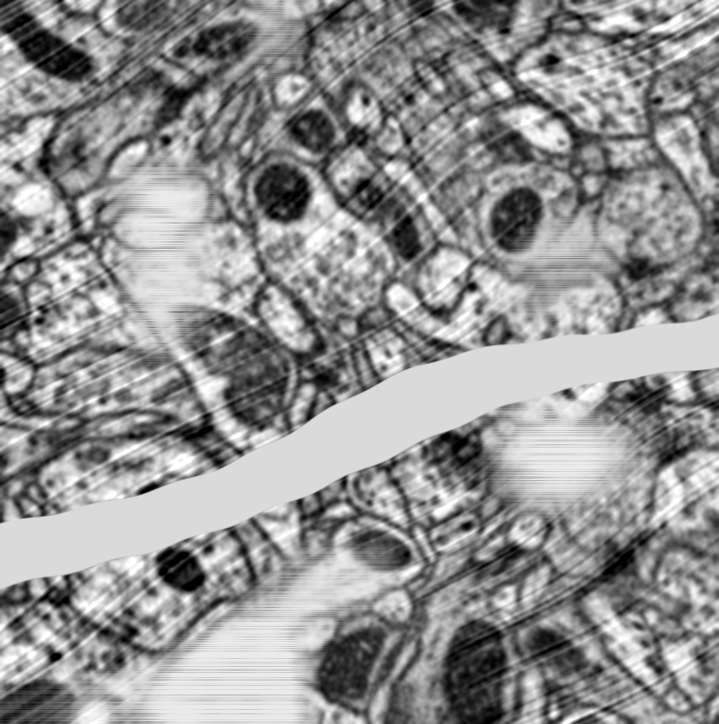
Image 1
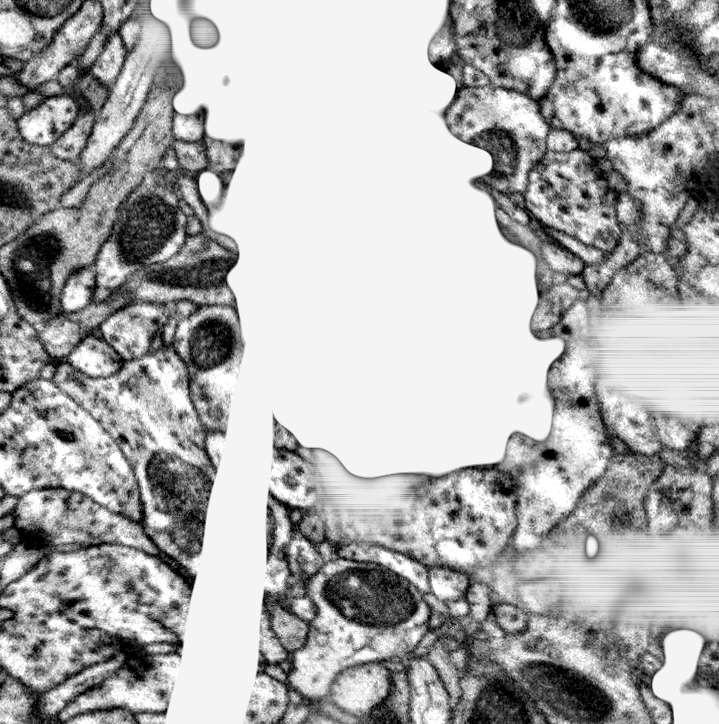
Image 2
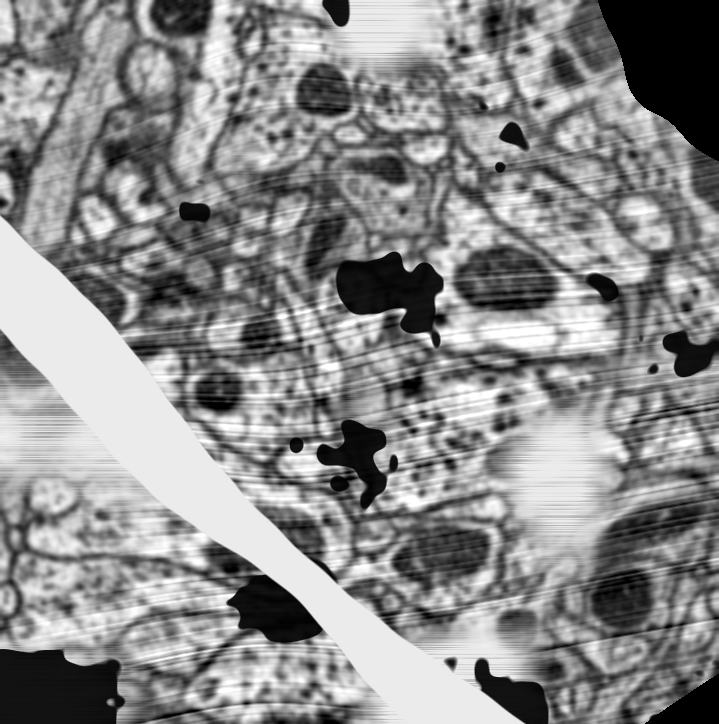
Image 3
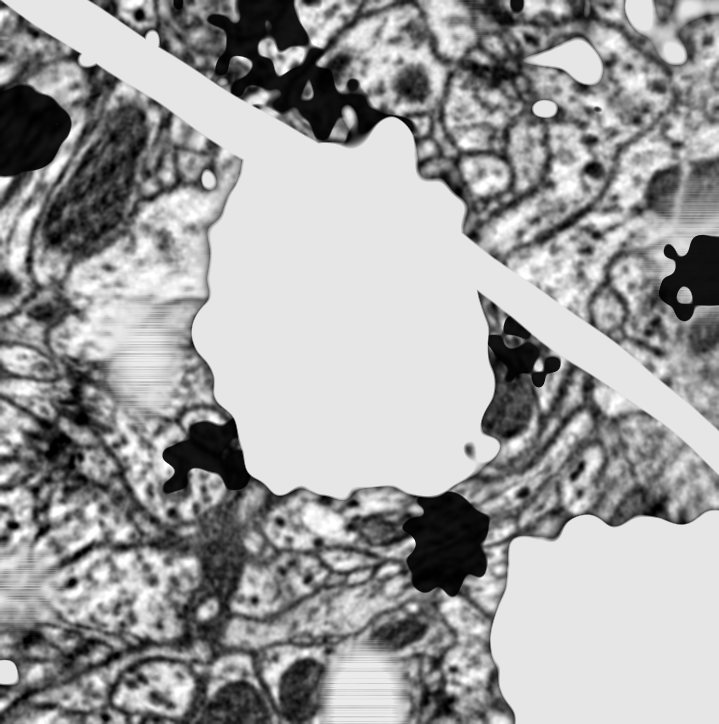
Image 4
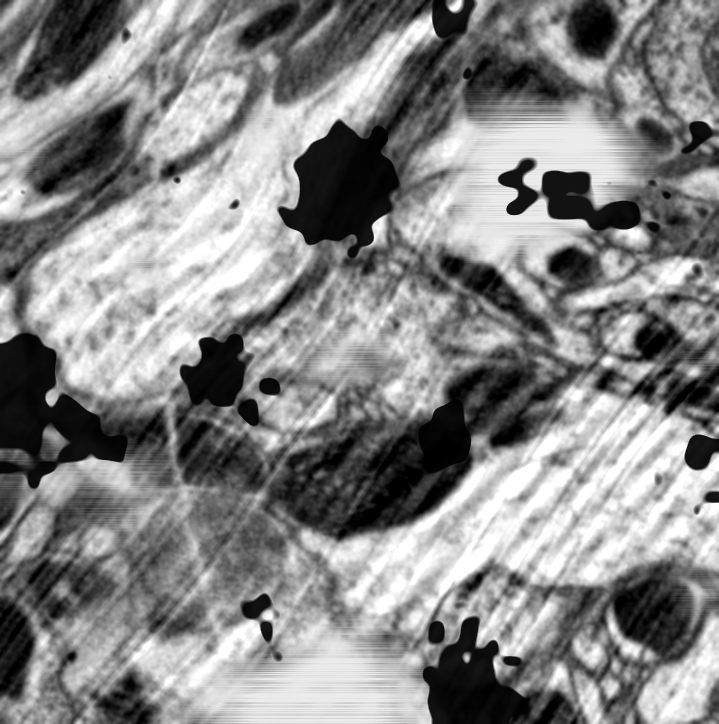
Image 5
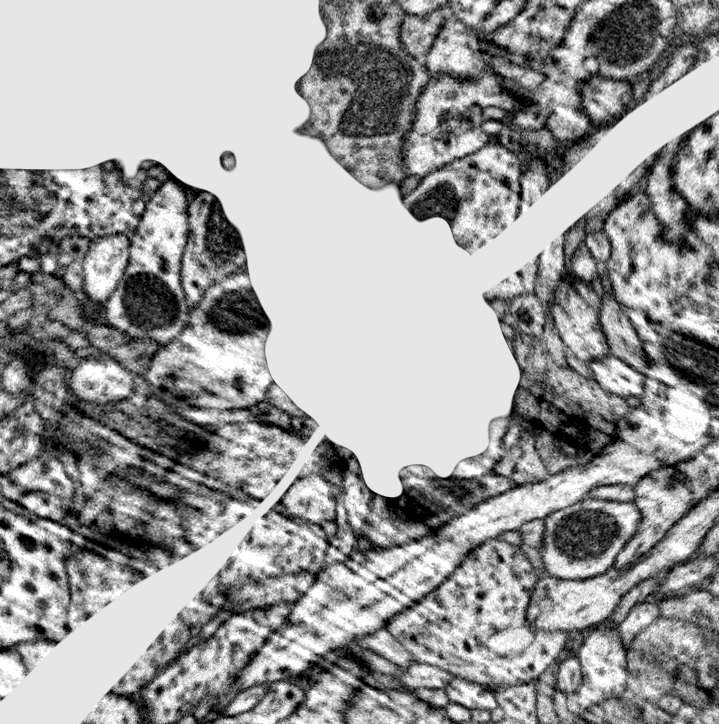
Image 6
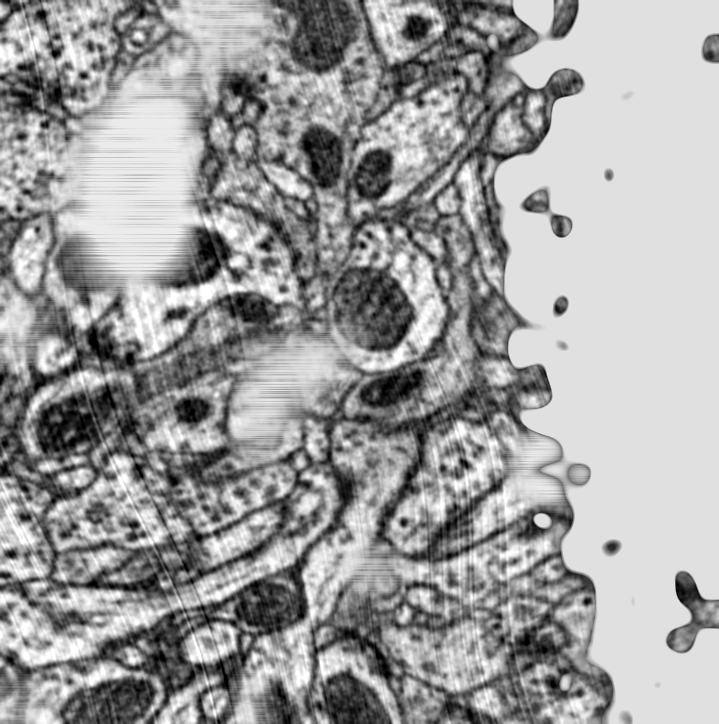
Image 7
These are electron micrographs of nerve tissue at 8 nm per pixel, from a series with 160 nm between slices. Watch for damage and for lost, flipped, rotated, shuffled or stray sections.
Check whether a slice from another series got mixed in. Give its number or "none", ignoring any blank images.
5

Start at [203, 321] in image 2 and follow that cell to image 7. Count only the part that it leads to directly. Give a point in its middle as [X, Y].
[183, 420]

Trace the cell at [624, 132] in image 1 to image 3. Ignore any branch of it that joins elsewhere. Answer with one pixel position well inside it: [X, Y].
[397, 95]

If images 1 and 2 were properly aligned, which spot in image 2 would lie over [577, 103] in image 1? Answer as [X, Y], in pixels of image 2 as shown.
[575, 222]

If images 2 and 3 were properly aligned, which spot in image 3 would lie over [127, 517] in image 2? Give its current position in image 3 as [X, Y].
[220, 607]

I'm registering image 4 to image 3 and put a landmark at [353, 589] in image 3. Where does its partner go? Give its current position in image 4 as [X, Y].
[189, 562]

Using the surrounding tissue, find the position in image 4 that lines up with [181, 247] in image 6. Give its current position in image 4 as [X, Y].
[36, 214]

